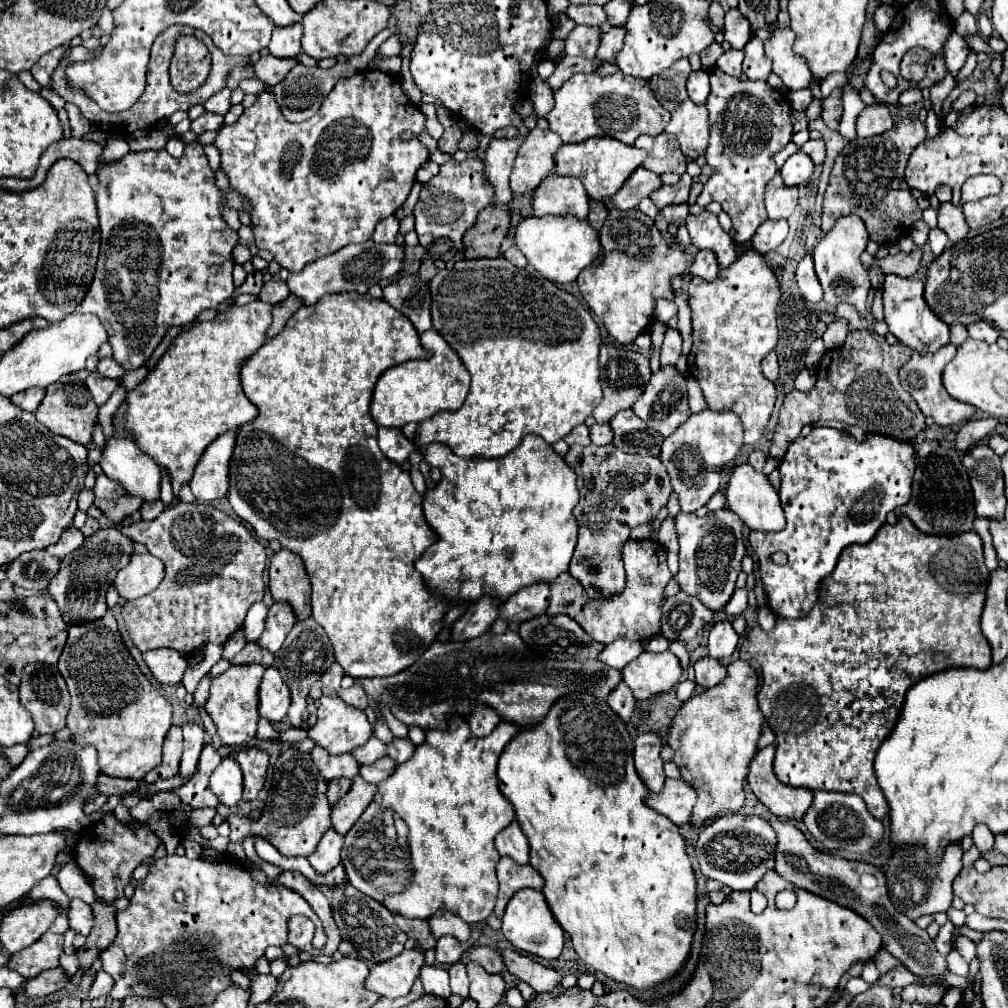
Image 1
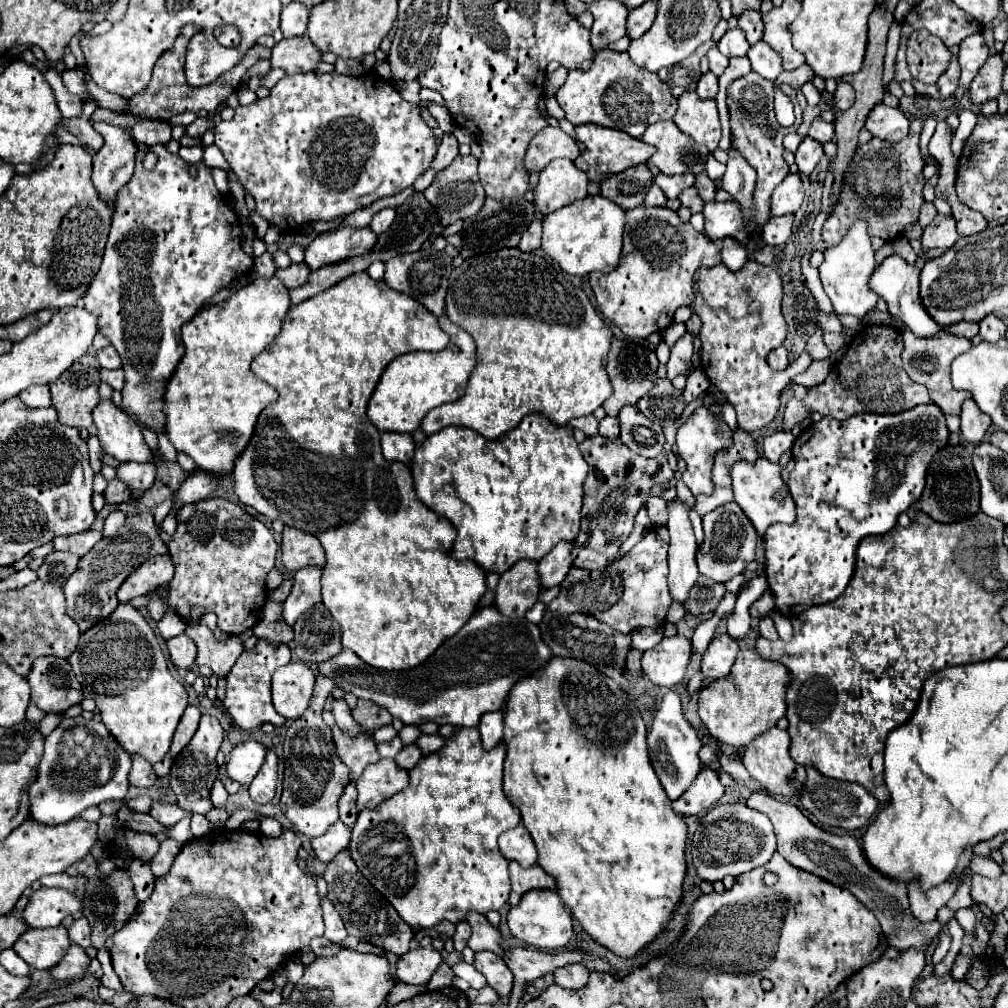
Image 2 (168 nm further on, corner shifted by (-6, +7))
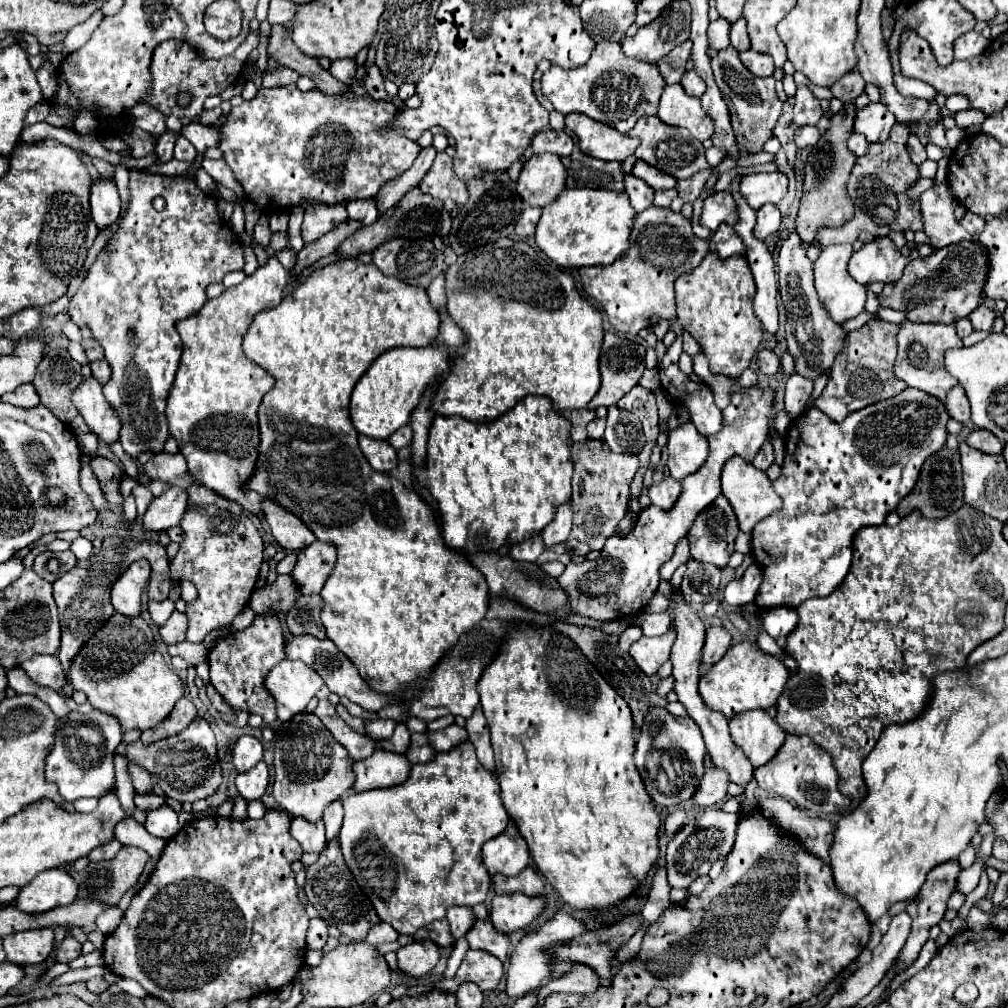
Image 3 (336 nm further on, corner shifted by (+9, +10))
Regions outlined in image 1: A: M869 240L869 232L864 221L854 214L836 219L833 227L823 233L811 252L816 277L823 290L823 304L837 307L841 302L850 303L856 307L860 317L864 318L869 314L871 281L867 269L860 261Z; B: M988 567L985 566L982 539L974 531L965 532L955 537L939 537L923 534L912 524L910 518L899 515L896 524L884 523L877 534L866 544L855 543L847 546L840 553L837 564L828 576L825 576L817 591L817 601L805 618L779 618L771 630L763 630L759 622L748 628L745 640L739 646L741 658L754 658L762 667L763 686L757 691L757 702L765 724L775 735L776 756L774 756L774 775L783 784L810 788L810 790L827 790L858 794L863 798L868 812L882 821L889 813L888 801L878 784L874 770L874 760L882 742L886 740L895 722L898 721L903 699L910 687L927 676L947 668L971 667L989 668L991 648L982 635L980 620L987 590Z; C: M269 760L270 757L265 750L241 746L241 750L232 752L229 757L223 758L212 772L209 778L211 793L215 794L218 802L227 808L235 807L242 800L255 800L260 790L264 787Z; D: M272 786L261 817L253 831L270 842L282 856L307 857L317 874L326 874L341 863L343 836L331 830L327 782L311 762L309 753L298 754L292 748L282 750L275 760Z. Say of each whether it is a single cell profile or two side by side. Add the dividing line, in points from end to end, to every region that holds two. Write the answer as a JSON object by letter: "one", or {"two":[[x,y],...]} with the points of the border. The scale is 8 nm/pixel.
{"A":"one","B":"one","C":{"two":[[229,757],[241,770],[243,799]]},"D":{"two":[[330,829],[321,836],[309,857]]}}

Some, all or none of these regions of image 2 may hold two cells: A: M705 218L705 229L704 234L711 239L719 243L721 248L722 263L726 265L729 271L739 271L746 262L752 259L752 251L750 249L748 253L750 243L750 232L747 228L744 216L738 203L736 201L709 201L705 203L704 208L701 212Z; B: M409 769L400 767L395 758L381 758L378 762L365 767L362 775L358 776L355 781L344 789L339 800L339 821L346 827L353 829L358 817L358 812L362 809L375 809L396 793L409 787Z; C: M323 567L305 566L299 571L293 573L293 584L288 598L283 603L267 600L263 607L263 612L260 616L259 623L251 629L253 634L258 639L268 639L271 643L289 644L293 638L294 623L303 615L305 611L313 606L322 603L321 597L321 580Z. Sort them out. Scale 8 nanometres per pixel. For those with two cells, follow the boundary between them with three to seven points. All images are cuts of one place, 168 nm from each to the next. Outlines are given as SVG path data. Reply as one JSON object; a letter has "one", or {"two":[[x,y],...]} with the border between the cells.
{"A":{"two":[[719,243],[725,237],[730,237],[747,244]]},"B":{"two":[[354,781],[356,789],[355,805],[358,811]]},"C":{"two":[[283,603],[283,619],[292,626]]}}

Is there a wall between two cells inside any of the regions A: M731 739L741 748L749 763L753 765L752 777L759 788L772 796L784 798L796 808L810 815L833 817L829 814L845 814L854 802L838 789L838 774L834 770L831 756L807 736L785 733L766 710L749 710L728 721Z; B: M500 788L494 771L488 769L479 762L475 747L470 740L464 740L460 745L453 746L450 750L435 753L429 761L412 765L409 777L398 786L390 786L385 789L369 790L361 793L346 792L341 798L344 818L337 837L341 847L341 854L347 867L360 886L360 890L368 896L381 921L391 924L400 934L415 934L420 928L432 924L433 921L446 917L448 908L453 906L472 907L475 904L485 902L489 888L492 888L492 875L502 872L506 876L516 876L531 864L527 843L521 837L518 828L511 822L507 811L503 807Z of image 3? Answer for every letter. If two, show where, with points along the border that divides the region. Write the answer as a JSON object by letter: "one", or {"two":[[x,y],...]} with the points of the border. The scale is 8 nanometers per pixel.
{"A":{"two":[[786,733],[783,743],[772,758],[754,769]]},"B":{"two":[[511,822],[504,830],[489,839],[481,847],[482,861],[492,874]]}}

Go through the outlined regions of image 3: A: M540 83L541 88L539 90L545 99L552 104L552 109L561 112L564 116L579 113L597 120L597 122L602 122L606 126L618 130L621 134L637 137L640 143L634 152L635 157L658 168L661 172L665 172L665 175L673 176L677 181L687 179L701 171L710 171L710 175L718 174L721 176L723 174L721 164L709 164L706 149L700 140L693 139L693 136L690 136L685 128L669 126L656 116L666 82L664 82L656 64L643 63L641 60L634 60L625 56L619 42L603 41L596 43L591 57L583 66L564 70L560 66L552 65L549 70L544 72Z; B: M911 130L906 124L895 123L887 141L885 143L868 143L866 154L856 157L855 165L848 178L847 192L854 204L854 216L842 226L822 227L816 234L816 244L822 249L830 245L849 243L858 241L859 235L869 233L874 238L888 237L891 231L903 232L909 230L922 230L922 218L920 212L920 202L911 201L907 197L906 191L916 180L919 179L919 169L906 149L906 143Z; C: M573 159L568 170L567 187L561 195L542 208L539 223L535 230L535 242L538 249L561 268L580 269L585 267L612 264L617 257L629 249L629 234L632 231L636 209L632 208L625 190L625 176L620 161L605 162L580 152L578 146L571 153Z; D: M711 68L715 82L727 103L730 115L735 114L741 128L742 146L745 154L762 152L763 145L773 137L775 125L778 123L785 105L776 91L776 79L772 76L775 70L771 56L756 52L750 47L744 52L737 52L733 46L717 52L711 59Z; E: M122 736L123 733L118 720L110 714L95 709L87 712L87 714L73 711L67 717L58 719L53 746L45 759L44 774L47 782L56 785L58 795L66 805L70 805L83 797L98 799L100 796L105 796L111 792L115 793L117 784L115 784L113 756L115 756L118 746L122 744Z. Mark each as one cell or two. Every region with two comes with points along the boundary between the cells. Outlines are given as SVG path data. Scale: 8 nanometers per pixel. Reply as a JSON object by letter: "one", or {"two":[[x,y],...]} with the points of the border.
{"A":{"two":[[655,115],[643,115],[628,133]]},"B":"one","C":{"two":[[566,188],[604,188],[623,192]]},"D":{"two":[[740,53],[740,61],[755,75],[759,77],[771,75]]},"E":"one"}

